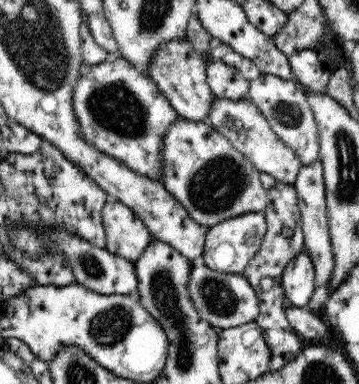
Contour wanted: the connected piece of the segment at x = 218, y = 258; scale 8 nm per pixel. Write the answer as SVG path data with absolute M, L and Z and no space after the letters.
M264 212L245 213L213 225L208 229L206 241L202 245L204 264L212 271L225 274L242 274L258 251L258 247L264 239L264 233L266 233Z

